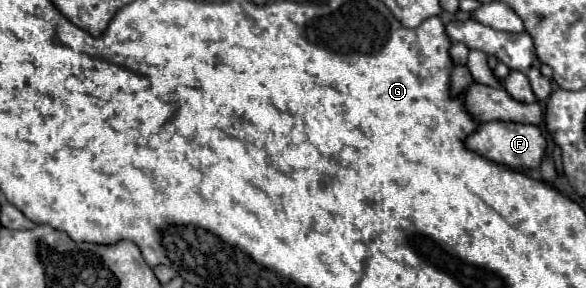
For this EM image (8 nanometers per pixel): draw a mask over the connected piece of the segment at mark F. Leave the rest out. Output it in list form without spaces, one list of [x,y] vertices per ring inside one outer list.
[[[494,120],[494,122],[482,122],[478,126],[478,130],[472,136],[468,136],[466,146],[470,150],[474,150],[474,152],[480,152],[482,156],[486,156],[486,158],[490,158],[494,162],[506,164],[506,166],[516,168],[516,170],[520,170],[520,168],[538,170],[542,160],[544,160],[544,156],[546,156],[548,140],[546,140],[544,132],[538,126]]]

